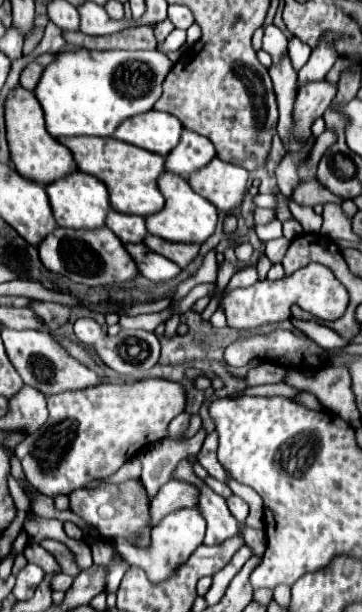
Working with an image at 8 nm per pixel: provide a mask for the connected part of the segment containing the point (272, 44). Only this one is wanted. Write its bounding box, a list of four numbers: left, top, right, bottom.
[263,23,287,63]

